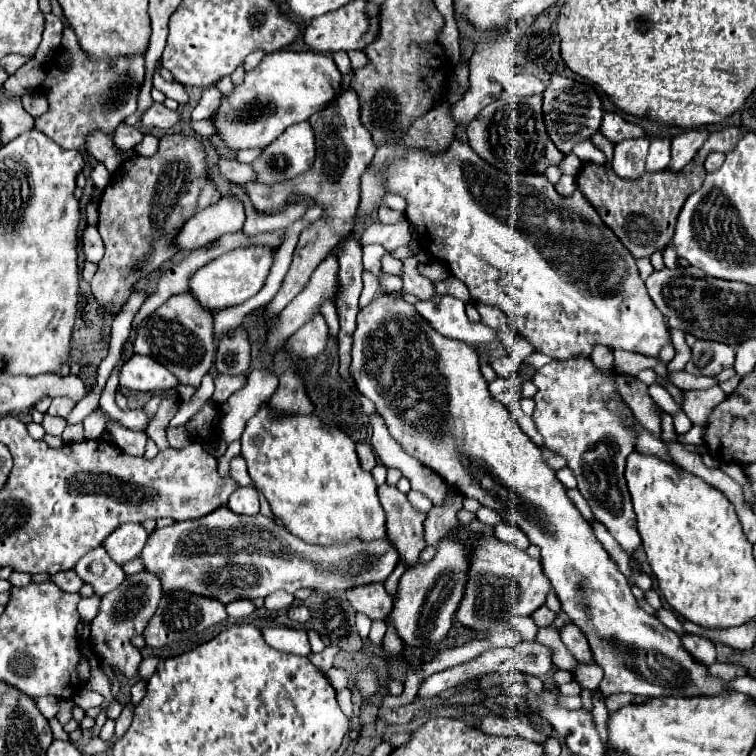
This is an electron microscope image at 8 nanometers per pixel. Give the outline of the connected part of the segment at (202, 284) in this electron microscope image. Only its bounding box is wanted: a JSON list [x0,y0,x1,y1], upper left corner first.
[190,245,276,311]

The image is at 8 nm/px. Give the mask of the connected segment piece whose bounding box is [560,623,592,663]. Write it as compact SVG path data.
M572 623L564 625L560 629L560 637L562 637L564 645L568 647L568 651L576 657L578 663L592 663L592 651L576 625L572 625Z

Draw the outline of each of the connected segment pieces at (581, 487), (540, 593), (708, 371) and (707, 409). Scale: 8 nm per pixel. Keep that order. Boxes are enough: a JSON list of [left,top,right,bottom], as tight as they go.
[[532,357,642,555],[456,527,552,631],[686,341,734,377],[682,385,726,421]]

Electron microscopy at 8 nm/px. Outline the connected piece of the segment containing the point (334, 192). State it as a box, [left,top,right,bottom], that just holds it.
[242,89,376,315]

